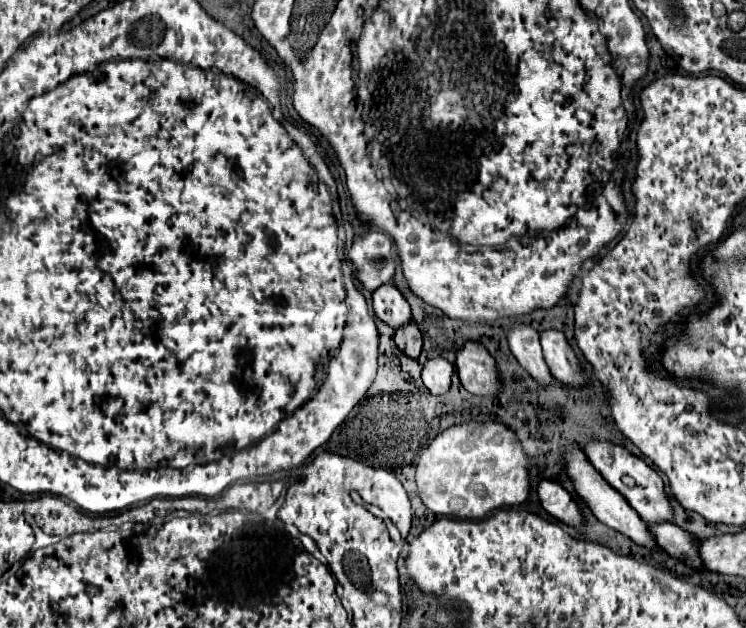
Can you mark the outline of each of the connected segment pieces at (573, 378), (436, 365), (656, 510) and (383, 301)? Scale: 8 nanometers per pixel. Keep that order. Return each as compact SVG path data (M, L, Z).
M545 330L545 332L539 332L539 342L551 374L563 384L569 384L575 388L581 386L583 372L575 352L569 348L565 334L559 330Z
M429 358L423 364L423 384L433 392L433 394L443 394L451 386L451 374L453 374L453 364L447 362L445 358Z
M587 440L583 446L585 456L589 462L595 466L595 470L601 472L601 476L629 502L631 508L637 510L637 514L643 518L643 522L653 524L653 522L671 522L671 506L663 490L663 480L661 476L647 466L641 458L633 456L627 448L609 442L609 440Z
M393 280L385 282L383 286L379 286L379 290L373 292L373 310L375 316L387 322L391 328L399 328L411 320L411 308Z

